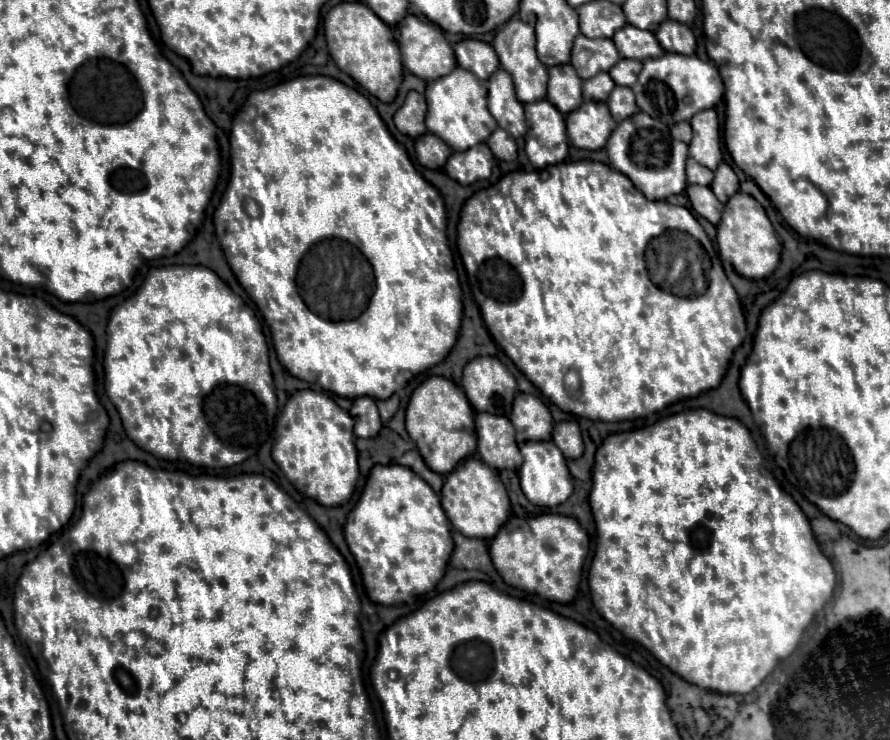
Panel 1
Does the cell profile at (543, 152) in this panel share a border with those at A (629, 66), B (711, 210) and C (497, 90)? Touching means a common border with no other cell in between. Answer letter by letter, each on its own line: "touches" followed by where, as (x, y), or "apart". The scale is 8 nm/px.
A: apart
B: apart
C: touches (525, 121)

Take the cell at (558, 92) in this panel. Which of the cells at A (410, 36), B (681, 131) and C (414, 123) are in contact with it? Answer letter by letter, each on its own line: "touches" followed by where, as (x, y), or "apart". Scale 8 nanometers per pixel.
A: apart
B: apart
C: apart

